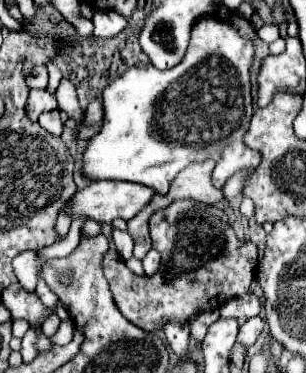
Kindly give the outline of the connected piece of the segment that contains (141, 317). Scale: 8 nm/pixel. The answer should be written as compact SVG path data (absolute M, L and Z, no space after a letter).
M176 201L150 217L150 235L152 247L162 255L156 275L135 275L123 259L114 260L112 249L102 259L102 271L110 283L114 303L136 327L160 331L166 323L188 323L194 315L220 309L226 301L248 293L258 265L258 247L238 241L222 209Z

